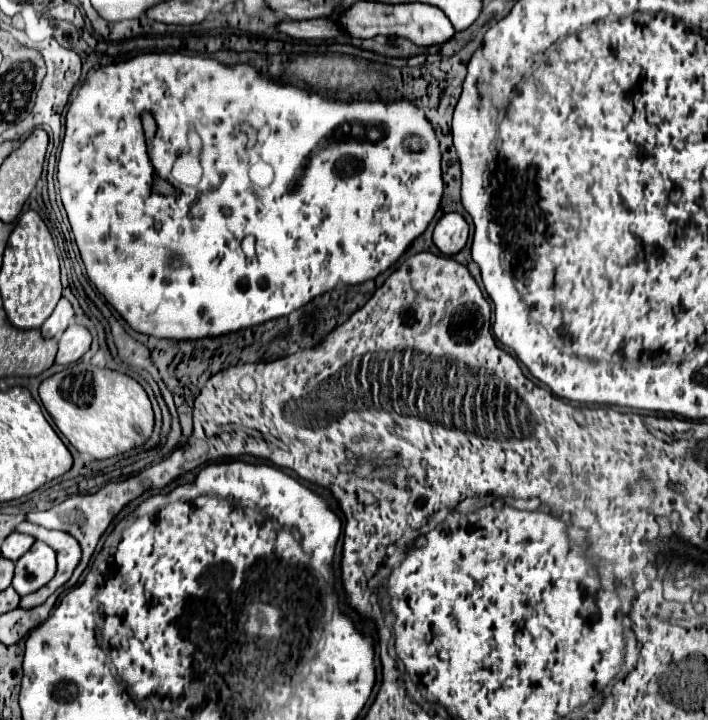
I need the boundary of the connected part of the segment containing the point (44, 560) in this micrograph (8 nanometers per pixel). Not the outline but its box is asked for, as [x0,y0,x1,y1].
[12,542,56,594]

